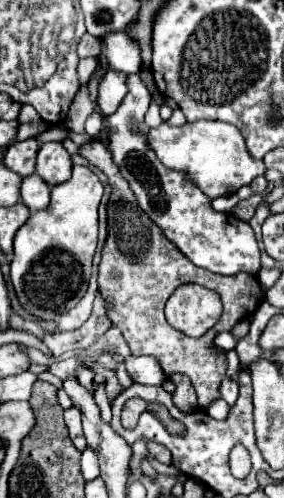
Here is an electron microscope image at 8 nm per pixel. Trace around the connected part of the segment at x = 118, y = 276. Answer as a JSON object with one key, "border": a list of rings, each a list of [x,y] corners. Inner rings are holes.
{"border":[[[92,138],[90,142],[82,144],[78,154],[84,156],[92,166],[98,166],[108,176],[112,186],[108,202],[108,238],[104,242],[102,260],[98,266],[100,268],[98,288],[104,300],[110,304],[108,318],[122,330],[122,336],[128,342],[134,356],[148,354],[158,358],[166,376],[176,372],[186,374],[196,388],[198,404],[206,408],[214,398],[220,396],[218,386],[226,376],[226,356],[214,352],[212,340],[218,332],[230,330],[236,322],[252,316],[254,310],[258,310],[258,306],[264,302],[258,278],[246,272],[234,276],[222,276],[202,270],[200,266],[194,266],[174,244],[170,244],[162,236],[160,228],[140,210],[134,194],[130,192],[128,182],[122,178],[118,166],[112,162],[110,152],[106,150],[106,146],[102,146],[98,138]],[[188,282],[218,292],[224,306],[216,326],[210,328],[200,338],[190,338],[178,332],[164,318],[164,304],[170,298],[172,290]]]}

